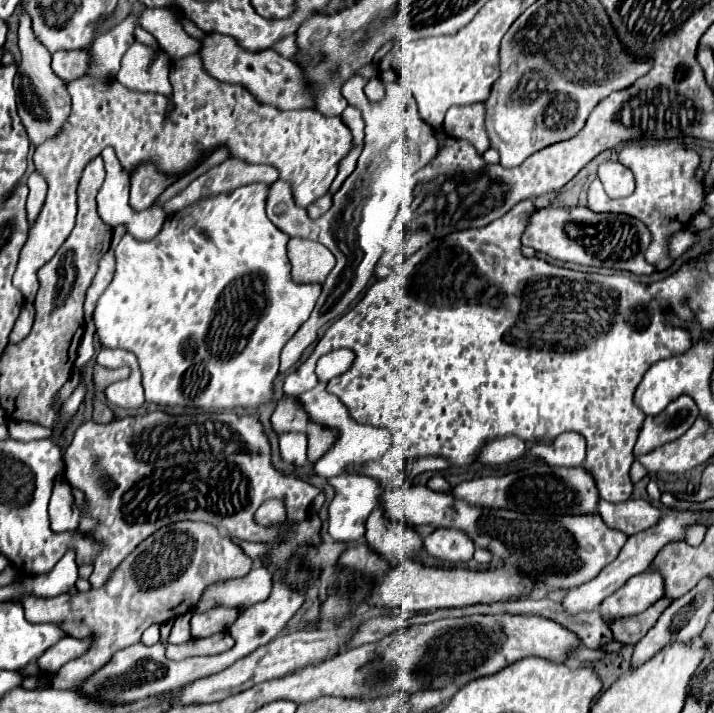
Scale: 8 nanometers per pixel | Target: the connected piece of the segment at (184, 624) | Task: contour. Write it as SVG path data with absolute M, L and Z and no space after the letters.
M188 611L184 616L178 616L168 637L168 642L172 644L185 643L192 638L190 630L190 619L193 612Z

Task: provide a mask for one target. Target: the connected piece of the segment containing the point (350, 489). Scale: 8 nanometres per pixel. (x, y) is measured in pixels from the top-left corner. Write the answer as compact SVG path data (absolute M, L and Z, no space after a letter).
M344 475L344 477L330 477L328 483L334 487L336 495L328 507L328 533L334 541L358 541L364 537L364 523L372 509L378 505L378 495L382 487L376 479L362 477L362 475Z

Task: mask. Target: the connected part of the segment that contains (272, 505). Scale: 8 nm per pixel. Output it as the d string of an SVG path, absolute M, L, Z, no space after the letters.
M266 501L258 513L256 513L256 521L260 521L262 525L274 525L274 523L280 523L284 521L286 513L284 513L284 505L282 501Z

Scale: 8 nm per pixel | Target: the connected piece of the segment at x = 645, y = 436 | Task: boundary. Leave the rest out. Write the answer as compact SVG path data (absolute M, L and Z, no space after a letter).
M682 395L674 399L662 413L648 415L634 445L634 457L640 457L668 441L674 441L684 433L698 417L698 407L692 397Z

